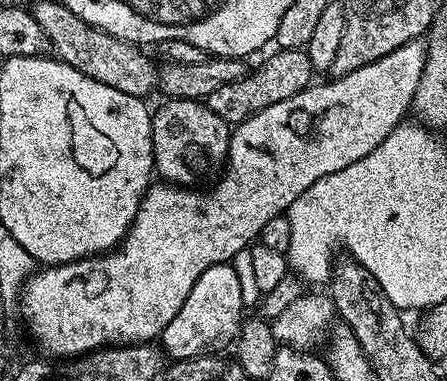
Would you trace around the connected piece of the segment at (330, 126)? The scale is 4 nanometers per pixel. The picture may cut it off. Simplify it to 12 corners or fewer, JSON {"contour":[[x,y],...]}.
{"contour":[[406,48],[146,189],[113,250],[20,288],[54,358],[157,341],[192,286],[407,119]]}

